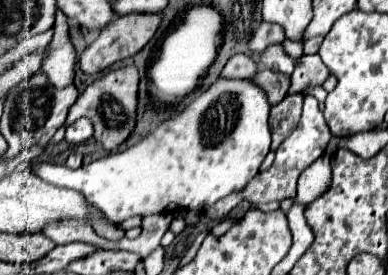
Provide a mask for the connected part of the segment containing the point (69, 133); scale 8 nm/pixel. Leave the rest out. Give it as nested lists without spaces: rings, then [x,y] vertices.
[[[79,119],[71,127],[67,127],[65,141],[71,143],[71,145],[79,145],[79,143],[85,143],[87,139],[91,139],[91,135],[93,135],[91,121],[89,119]]]

